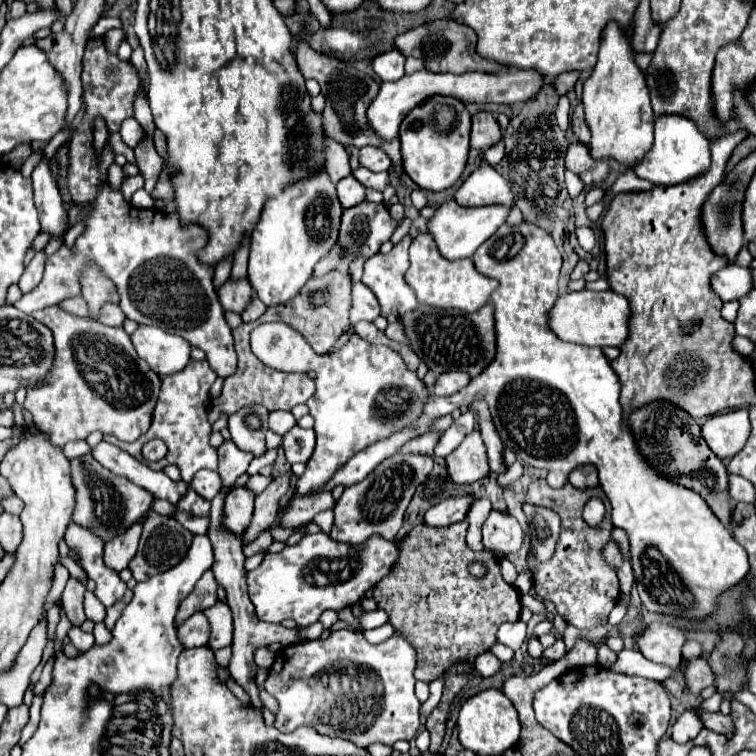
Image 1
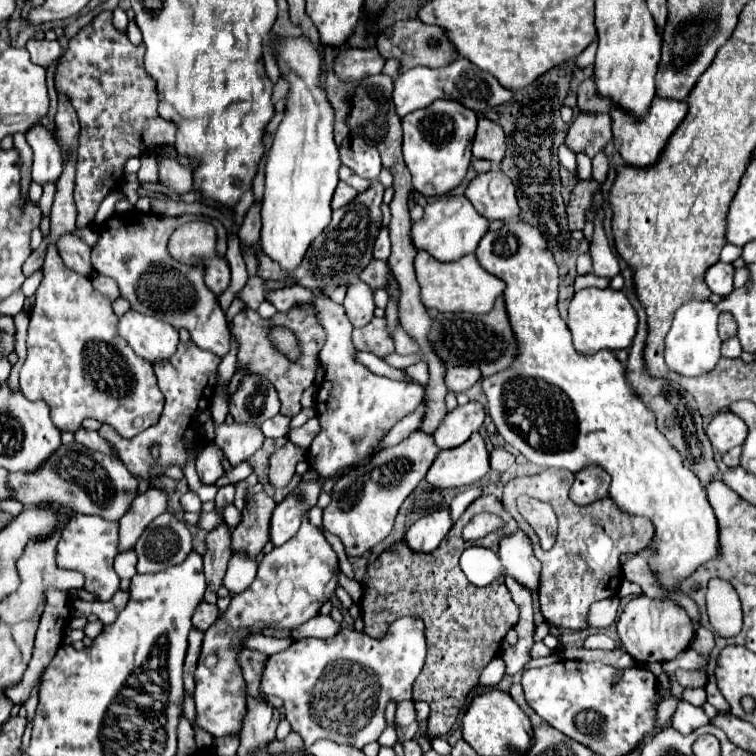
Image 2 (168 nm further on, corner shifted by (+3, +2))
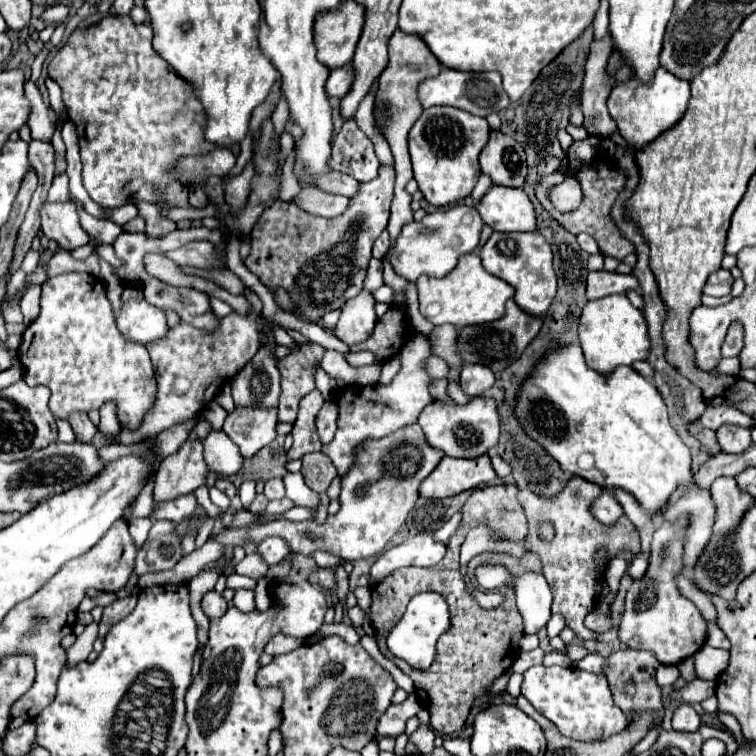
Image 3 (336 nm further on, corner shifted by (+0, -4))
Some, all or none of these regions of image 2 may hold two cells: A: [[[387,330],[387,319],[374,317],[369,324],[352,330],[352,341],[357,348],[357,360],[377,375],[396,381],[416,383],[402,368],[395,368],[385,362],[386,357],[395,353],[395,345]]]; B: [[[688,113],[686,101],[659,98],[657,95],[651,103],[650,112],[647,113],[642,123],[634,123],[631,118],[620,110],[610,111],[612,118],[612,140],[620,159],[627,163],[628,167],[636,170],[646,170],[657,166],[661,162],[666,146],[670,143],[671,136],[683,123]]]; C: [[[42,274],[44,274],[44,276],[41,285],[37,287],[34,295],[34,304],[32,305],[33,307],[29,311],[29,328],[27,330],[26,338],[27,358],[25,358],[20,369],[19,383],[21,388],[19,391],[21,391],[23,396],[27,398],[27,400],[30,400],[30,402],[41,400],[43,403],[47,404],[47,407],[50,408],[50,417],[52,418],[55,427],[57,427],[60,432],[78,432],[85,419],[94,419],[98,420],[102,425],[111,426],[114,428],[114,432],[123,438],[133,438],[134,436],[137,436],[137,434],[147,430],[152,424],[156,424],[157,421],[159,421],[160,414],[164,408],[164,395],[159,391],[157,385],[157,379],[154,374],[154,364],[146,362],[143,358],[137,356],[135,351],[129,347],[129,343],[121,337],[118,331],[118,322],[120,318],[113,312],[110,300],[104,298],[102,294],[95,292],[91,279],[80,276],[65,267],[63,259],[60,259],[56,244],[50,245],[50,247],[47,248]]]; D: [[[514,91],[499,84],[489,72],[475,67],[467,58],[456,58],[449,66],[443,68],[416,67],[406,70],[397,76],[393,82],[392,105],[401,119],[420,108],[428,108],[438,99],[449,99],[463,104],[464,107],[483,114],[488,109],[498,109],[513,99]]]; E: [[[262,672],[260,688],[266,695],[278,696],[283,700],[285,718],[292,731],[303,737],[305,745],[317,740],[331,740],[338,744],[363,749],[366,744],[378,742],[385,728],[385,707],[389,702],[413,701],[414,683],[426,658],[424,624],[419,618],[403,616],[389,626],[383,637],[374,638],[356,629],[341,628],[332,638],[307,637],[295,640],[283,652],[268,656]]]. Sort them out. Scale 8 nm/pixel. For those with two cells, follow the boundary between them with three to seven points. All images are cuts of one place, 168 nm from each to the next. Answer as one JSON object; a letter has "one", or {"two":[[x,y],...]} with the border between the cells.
{"A":{"two":[[358,351],[369,351],[375,356],[384,359]]},"B":"one","C":"one","D":"one","E":"one"}

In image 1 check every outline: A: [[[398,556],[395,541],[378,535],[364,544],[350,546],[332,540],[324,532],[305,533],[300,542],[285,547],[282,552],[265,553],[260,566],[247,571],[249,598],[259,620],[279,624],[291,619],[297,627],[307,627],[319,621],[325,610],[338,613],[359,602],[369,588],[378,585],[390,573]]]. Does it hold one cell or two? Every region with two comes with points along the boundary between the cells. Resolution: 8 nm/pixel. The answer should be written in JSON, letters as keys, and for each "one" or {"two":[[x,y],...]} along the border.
{"A":"one"}

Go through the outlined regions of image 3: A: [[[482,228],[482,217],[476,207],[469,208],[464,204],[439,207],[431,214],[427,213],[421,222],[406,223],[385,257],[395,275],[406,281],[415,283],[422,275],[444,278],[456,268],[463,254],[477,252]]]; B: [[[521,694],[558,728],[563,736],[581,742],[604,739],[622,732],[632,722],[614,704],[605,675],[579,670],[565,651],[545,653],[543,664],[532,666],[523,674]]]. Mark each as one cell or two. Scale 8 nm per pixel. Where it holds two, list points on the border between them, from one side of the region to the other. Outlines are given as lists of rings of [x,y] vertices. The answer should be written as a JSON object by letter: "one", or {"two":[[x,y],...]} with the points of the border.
{"A":"one","B":{"two":[[542,664],[547,666],[552,664],[571,665]]}}

